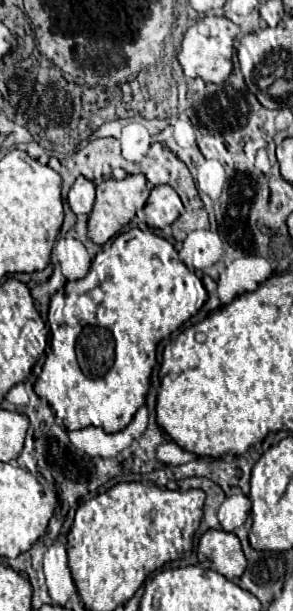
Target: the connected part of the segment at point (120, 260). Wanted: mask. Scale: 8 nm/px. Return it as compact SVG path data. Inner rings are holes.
M138 228L120 234L108 248L102 248L96 254L90 272L82 280L66 282L65 286L51 297L48 310L48 326L52 334L50 352L46 354L42 374L34 384L34 392L40 398L48 400L56 418L62 420L62 424L68 430L80 430L86 426L100 426L106 432L124 430L134 418L136 410L146 402L146 394L150 388L150 374L154 364L162 362L157 360L157 357L162 356L165 346L170 343L171 337L168 336L174 330L178 330L188 318L192 318L205 302L206 290L202 280L194 271L184 266L184 262L178 258L178 252L168 240L156 236L154 232L142 232ZM76 338L78 338L78 362L74 352Z

